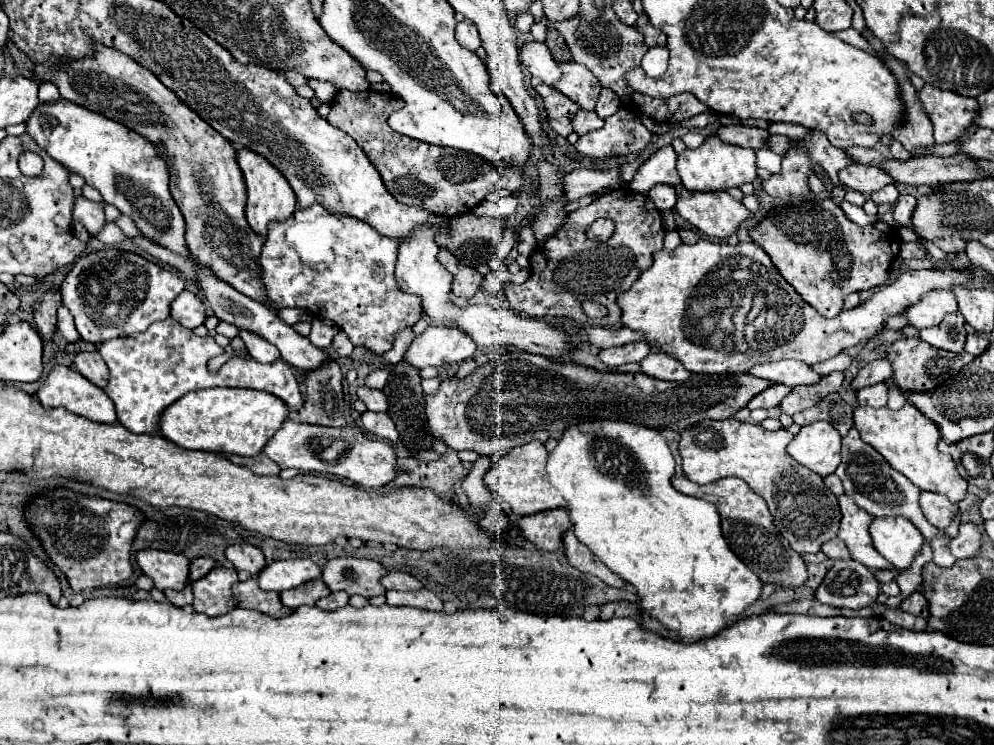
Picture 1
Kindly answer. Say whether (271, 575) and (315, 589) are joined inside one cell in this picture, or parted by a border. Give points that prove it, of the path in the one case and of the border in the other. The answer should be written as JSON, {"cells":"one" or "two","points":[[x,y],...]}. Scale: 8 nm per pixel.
{"cells":"two","points":[[280,593],[297,588],[310,580],[314,580],[314,578],[321,577]]}

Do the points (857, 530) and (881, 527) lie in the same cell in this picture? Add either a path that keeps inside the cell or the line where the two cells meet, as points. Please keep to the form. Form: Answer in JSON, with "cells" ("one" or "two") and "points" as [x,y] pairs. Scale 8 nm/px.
{"cells":"two","points":[[869,520],[869,531],[874,548],[882,556],[886,557],[887,563],[891,564],[891,569]]}

